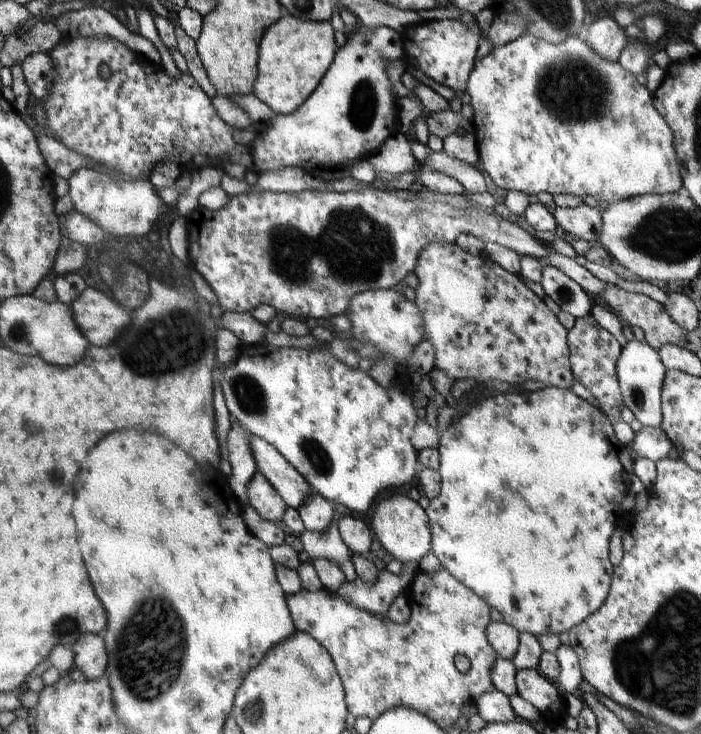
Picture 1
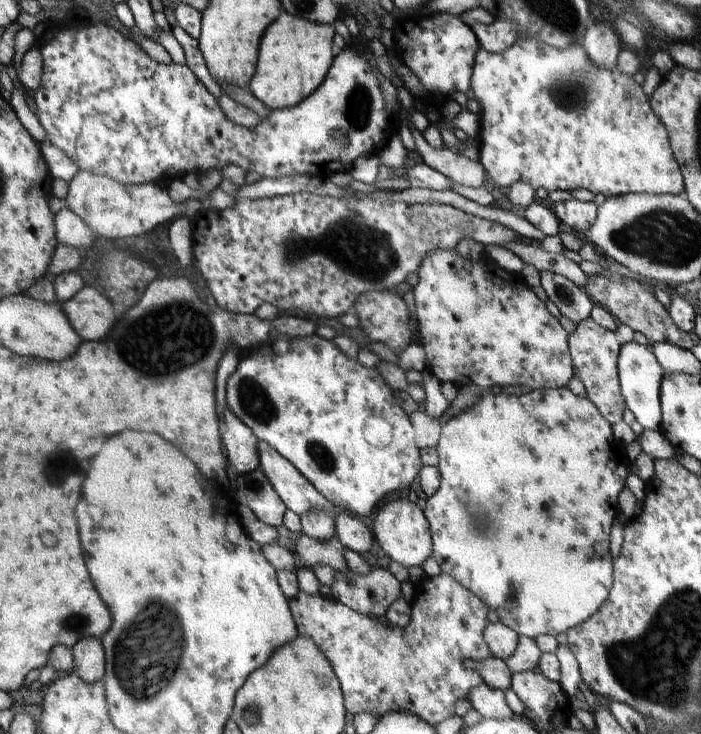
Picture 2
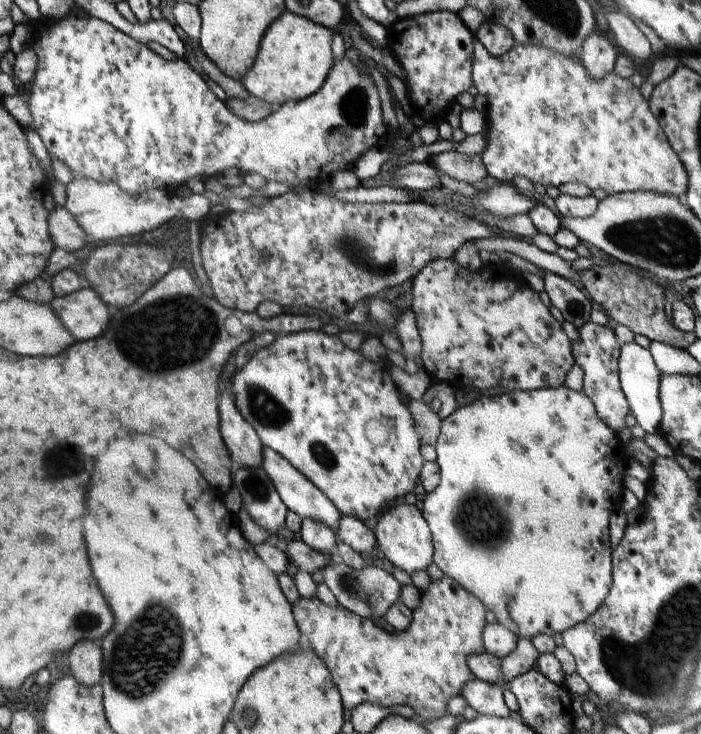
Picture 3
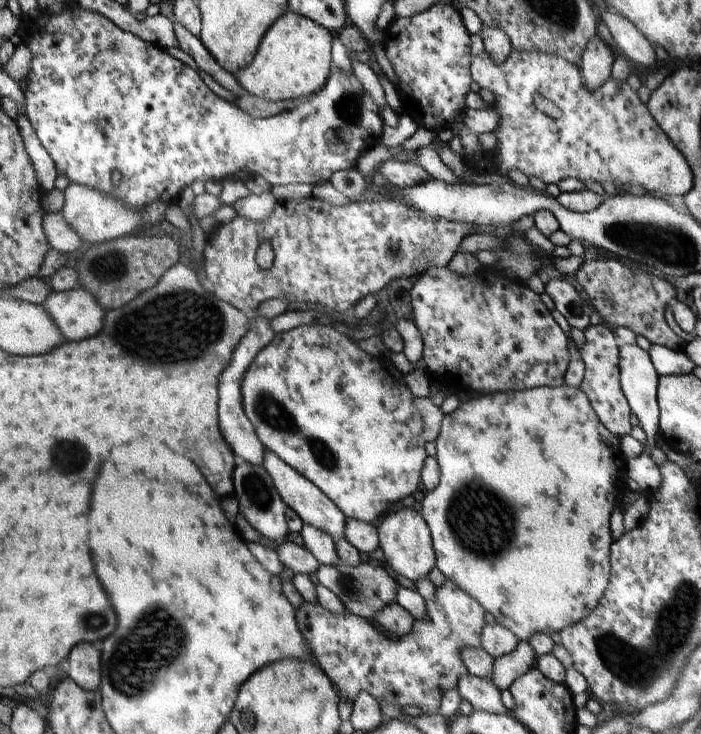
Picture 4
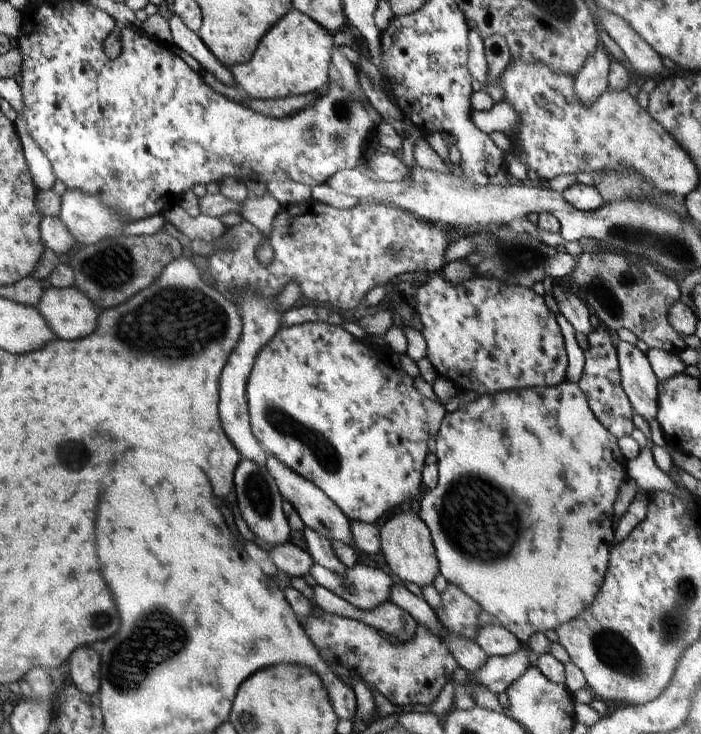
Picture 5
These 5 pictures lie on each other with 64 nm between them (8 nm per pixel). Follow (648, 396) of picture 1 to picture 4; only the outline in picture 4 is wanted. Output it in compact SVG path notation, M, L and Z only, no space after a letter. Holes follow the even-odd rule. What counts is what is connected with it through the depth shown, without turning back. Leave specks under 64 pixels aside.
M624 345L619 348L619 384L632 410L638 417L640 427L644 429L647 436L647 444L638 458L626 459L626 478L634 480L645 493L660 489L663 484L662 474L659 467L652 461L648 448L656 447L656 434L659 432L659 404L657 400L657 387L659 377L655 372L654 366L649 358L648 352L635 345Z

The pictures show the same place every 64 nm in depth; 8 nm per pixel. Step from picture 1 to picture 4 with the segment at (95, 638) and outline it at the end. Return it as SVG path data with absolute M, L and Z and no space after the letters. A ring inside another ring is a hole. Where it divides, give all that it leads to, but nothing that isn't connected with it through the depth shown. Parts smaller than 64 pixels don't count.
M92 643L74 646L68 656L68 677L87 692L95 692L101 686L101 657Z

